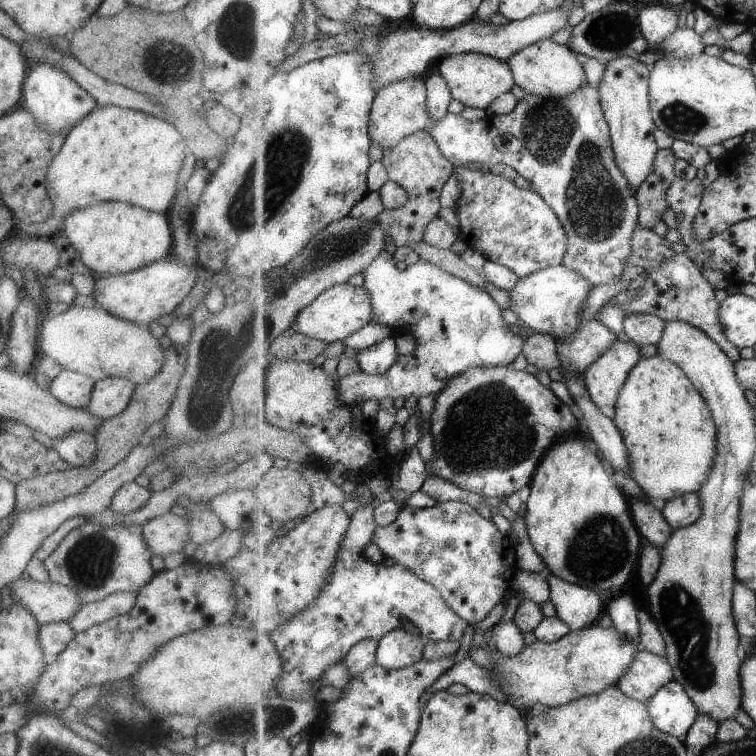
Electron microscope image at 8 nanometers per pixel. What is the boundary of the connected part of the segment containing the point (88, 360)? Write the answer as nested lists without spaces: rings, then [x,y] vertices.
[[[69,306],[57,315],[44,310],[39,319],[37,355],[52,358],[62,369],[90,376],[94,381],[119,377],[136,385],[149,380],[163,364],[165,350],[146,325],[124,321],[99,306]]]

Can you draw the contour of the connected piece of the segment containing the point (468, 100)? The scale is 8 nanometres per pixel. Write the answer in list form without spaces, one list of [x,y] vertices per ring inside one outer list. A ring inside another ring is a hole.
[[[457,53],[441,59],[438,71],[449,84],[455,100],[473,108],[489,108],[501,94],[513,90],[516,82],[514,72],[508,61],[483,53]]]

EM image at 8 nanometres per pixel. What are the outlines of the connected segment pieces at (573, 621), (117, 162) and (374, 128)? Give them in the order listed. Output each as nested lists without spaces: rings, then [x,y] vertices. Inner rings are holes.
[[[547,573],[551,587],[550,600],[556,614],[562,618],[572,631],[585,626],[590,627],[603,615],[601,596],[592,588],[570,583],[558,576]]]
[[[103,105],[87,113],[70,128],[63,144],[48,164],[45,186],[52,206],[50,217],[40,223],[28,225],[15,223],[15,231],[19,236],[51,238],[55,232],[61,231],[63,219],[71,211],[105,201],[124,202],[167,215],[171,204],[178,198],[175,193],[175,184],[177,184],[177,174],[181,170],[181,162],[186,153],[184,138],[171,122],[131,109]]]
[[[413,76],[395,84],[387,84],[383,92],[375,98],[370,116],[370,134],[372,140],[379,142],[383,148],[395,148],[397,142],[428,128],[428,92],[424,77]]]

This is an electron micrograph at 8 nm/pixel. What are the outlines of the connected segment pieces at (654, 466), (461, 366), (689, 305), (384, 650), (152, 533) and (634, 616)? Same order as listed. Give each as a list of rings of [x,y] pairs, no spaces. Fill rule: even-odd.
[[[659,353],[649,358],[642,357],[638,362],[638,366],[630,372],[630,378],[627,379],[626,386],[623,387],[623,390],[619,393],[613,419],[615,424],[618,424],[619,430],[622,432],[628,451],[630,452],[632,478],[639,484],[641,490],[643,490],[643,494],[649,500],[661,505],[682,494],[697,493],[708,480],[715,459],[718,458],[718,424],[715,422],[714,414],[711,412],[710,406],[707,404],[704,396],[699,392],[696,384],[676,362],[666,359]]]
[[[383,251],[362,272],[365,282],[363,286],[370,290],[374,304],[373,321],[382,325],[409,326],[406,328],[417,341],[417,348],[408,355],[399,355],[397,362],[387,372],[369,375],[360,370],[352,375],[341,378],[339,392],[342,401],[353,406],[361,405],[365,400],[376,398],[382,401],[386,398],[409,398],[409,396],[425,396],[440,393],[454,376],[462,375],[471,367],[488,367],[511,365],[511,362],[524,352],[525,341],[521,335],[511,332],[507,322],[501,316],[499,304],[489,296],[485,289],[480,289],[461,277],[448,273],[431,261],[419,258],[416,263],[401,269],[394,254]]]
[[[676,254],[671,260],[662,263],[659,269],[649,271],[648,282],[645,282],[644,285],[638,289],[640,294],[630,303],[623,304],[626,310],[625,314],[627,316],[629,313],[651,313],[660,316],[665,321],[683,319],[684,321],[694,324],[696,327],[702,328],[713,340],[716,340],[723,347],[723,350],[727,353],[727,356],[731,357],[731,360],[738,361],[741,358],[741,349],[727,338],[720,317],[722,304],[721,302],[717,302],[715,288],[711,286],[711,282],[703,276],[703,272],[701,271],[700,266],[696,262],[693,262],[692,258],[689,258],[686,254]]]
[[[397,629],[380,640],[376,663],[389,670],[408,669],[423,658],[423,648],[421,638]]]
[[[169,512],[140,524],[140,527],[149,550],[161,557],[182,552],[185,542],[190,541],[189,521],[186,516]]]
[[[629,594],[621,595],[614,598],[607,606],[607,613],[611,616],[613,625],[619,629],[619,632],[627,639],[631,639],[641,643],[641,632],[640,632],[640,618],[639,613],[641,612],[639,603],[635,602],[633,596]]]

